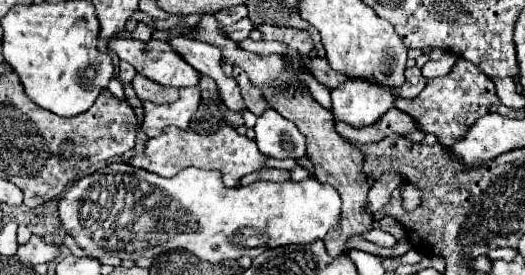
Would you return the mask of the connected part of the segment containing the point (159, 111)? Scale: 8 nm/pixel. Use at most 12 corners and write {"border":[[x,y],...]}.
{"border":[[199,87],[179,89],[171,105],[143,103],[141,129],[157,137],[165,127],[187,129],[199,107]]}

